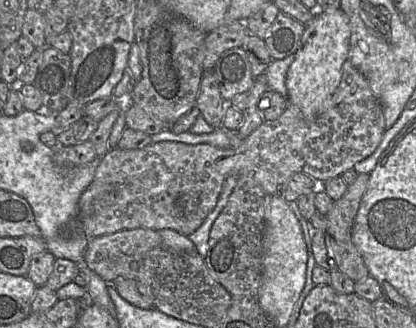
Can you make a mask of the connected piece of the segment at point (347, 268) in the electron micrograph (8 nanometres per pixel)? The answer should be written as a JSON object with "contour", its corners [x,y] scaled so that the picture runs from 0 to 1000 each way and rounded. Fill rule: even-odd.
{"contour":[[[880,527],[861,530],[856,549],[837,564],[829,591],[815,610],[803,613],[798,634],[781,655],[788,668],[788,689],[779,707],[786,759],[798,771],[810,820],[851,860],[887,841],[875,793],[846,735],[846,692],[868,607],[885,567],[887,534]]]}

